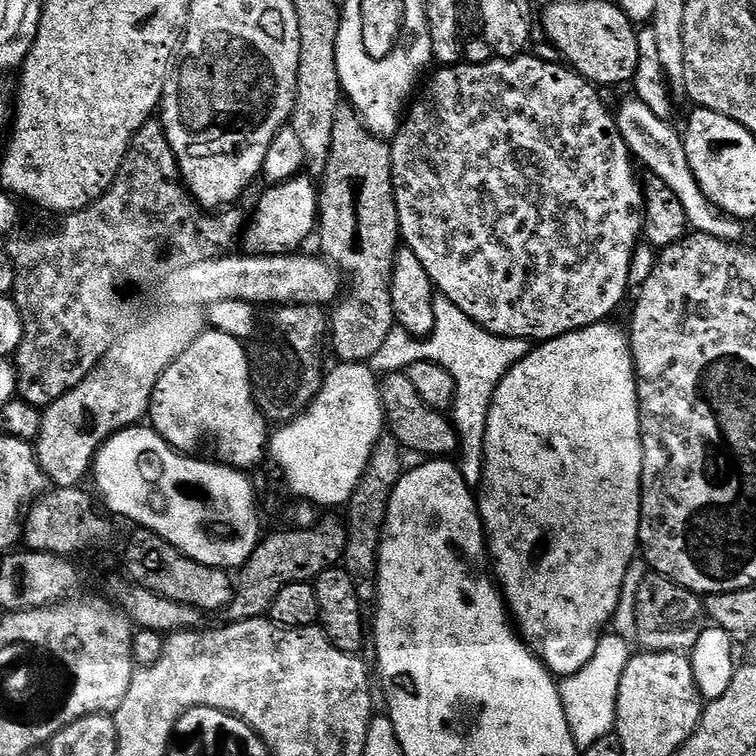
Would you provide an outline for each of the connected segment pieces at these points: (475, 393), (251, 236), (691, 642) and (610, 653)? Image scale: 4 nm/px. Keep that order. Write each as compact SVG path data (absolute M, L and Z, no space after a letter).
M440 293L433 295L432 306L434 326L427 336L414 337L404 328L395 326L380 349L368 361L369 368L378 376L407 371L418 362L434 363L444 368L455 386L450 419L458 433L461 451L483 453L486 422L497 386L517 362L529 355L531 341L488 332Z
M296 174L290 182L272 186L260 200L256 208L256 217L247 221L242 233L242 244L249 253L257 256L282 255L295 253L303 249L308 239L313 239L318 228L317 199L318 188L313 177L308 174Z
M649 574L637 594L637 638L635 643L649 652L691 653L706 629L704 600L668 577Z
M606 632L601 635L590 662L582 670L563 679L560 687L563 712L578 748L586 750L586 747L594 745L603 737L604 740L615 729L618 686L631 657L631 643L616 633Z

